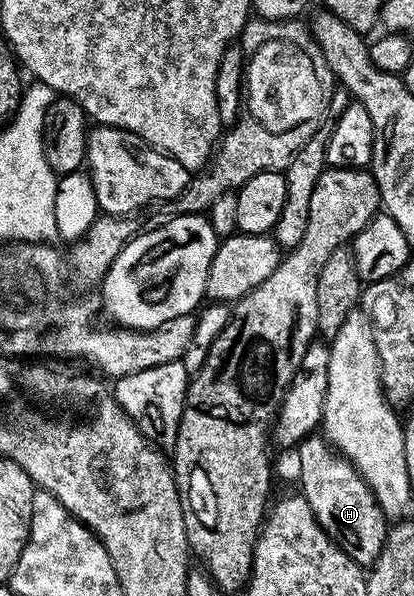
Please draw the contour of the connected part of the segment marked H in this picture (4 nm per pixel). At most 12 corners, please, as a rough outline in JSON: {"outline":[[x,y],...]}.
{"outline":[[305,465],[300,496],[355,563],[372,567],[387,520],[353,465]]}

